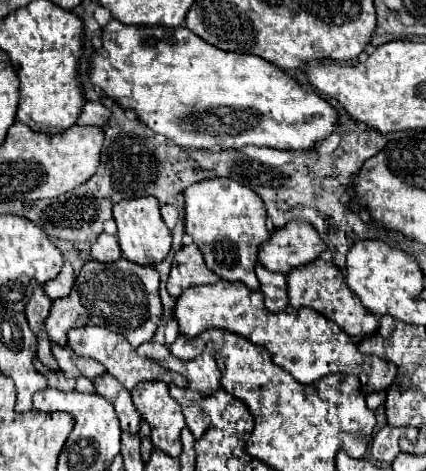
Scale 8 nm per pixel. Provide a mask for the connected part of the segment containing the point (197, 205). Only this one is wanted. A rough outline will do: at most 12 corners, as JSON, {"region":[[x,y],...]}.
{"region":[[230,177],[184,191],[208,269],[258,291],[262,199]]}

